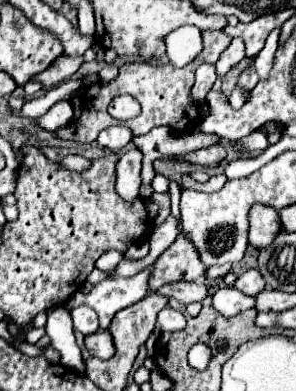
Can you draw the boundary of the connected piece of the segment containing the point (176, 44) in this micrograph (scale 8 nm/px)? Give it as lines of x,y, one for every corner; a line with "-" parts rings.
180,27
166,37
166,55
174,67
192,63
202,51
202,33
196,27

